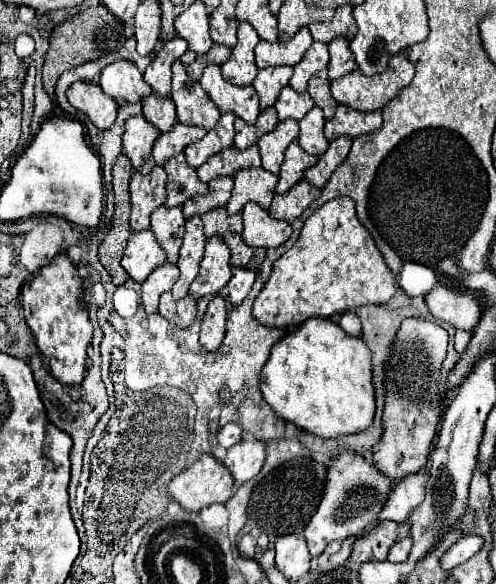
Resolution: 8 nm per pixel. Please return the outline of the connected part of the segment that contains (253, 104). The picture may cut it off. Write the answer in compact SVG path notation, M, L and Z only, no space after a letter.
M217 64L205 66L199 82L221 114L233 112L235 116L243 118L247 124L255 124L261 110L259 110L259 98L253 86L235 86L227 82L221 76L221 68Z

